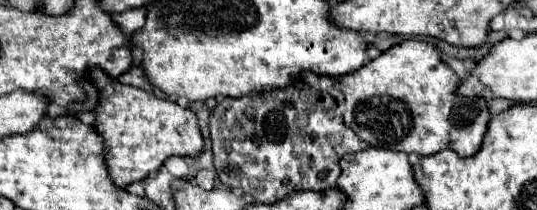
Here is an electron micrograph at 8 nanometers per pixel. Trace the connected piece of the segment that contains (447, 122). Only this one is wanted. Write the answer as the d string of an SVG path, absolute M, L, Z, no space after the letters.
M405 40L391 46L353 74L337 78L301 74L301 80L333 94L345 126L373 148L419 156L431 156L449 148L465 158L479 150L491 118L485 100L455 94L459 76L443 64L435 46L421 40Z

